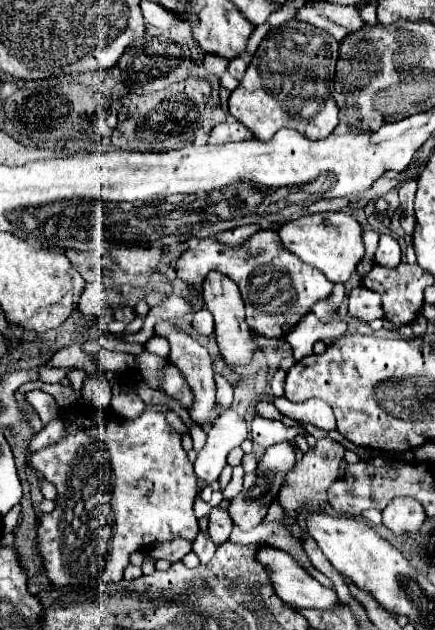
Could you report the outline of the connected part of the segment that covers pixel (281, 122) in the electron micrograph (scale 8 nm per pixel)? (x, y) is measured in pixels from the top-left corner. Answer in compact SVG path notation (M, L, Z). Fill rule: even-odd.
M285 22L277 28L271 28L271 32L263 38L263 42L259 44L257 52L249 62L249 66L255 70L249 68L241 78L239 86L231 92L229 112L243 126L247 126L259 140L269 140L281 128L293 128L311 140L329 136L337 124L309 124L309 122L313 120L313 116L317 116L317 112L321 112L321 104L325 104L325 100L333 100L333 78L335 78L336 62L339 57L339 44L330 45L329 48L331 38L333 36L329 36L327 32L321 32L319 28L313 28L303 22Z

